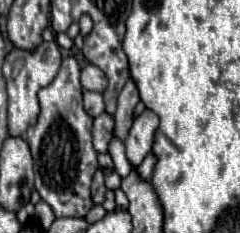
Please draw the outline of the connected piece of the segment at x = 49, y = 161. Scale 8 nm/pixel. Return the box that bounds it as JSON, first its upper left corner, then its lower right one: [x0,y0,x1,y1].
[25,57,99,217]

